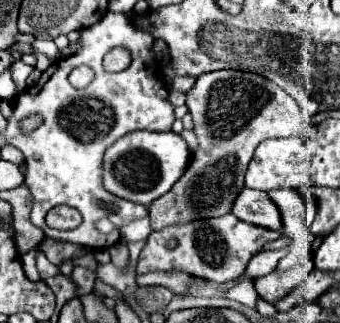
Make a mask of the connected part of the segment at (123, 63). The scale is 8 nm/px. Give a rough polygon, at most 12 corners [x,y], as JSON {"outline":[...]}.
{"outline":[[121,49],[105,57],[105,69],[123,71],[131,63],[129,51]]}

